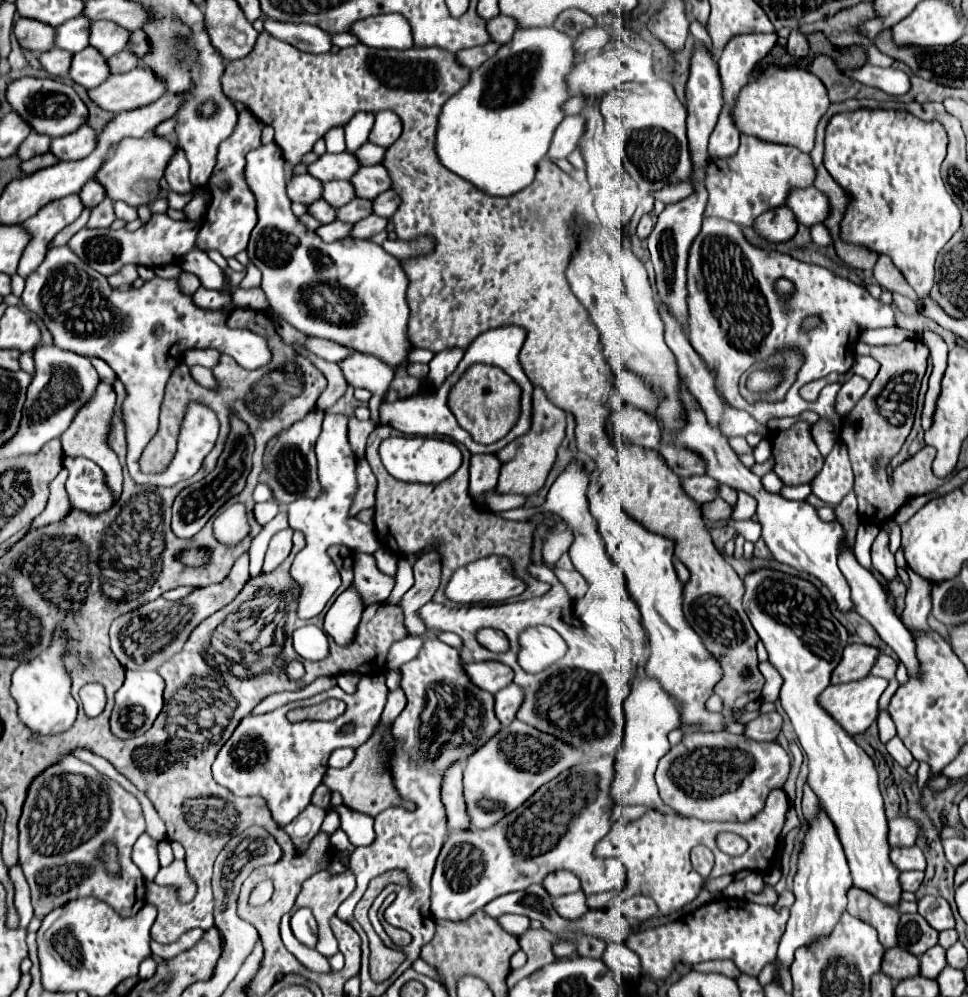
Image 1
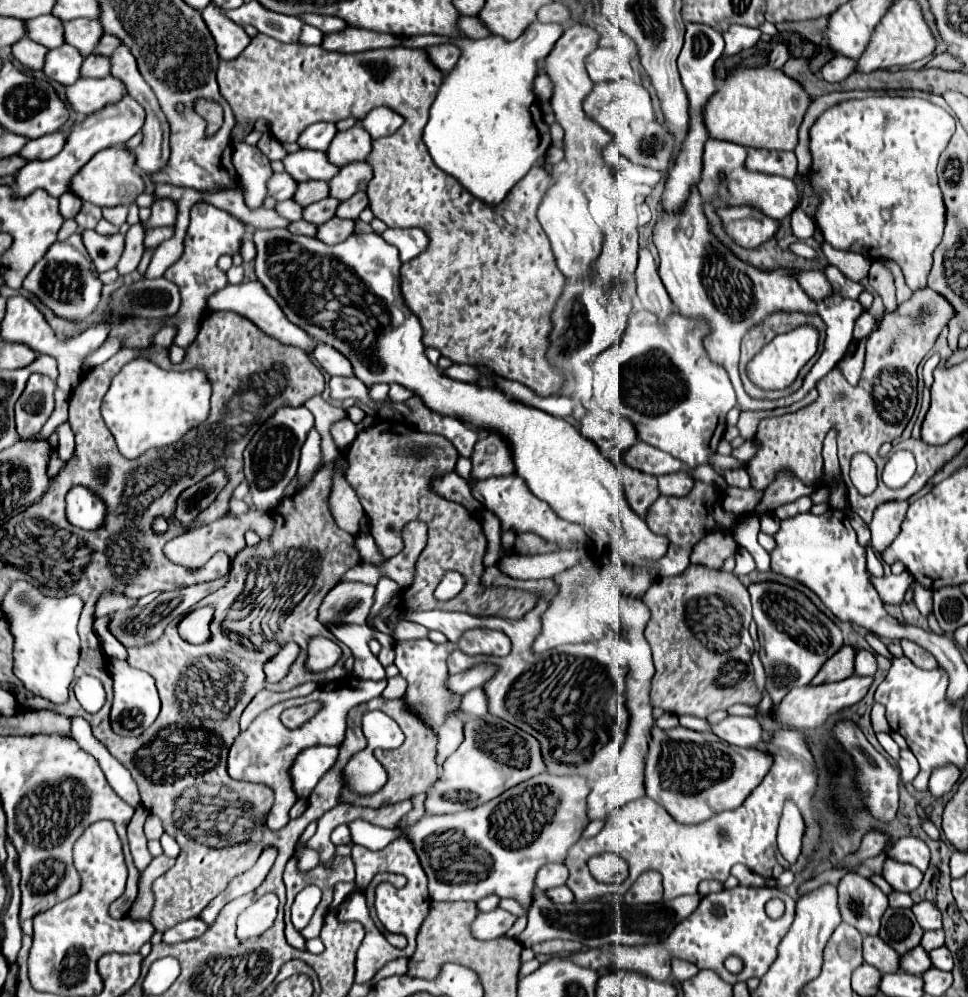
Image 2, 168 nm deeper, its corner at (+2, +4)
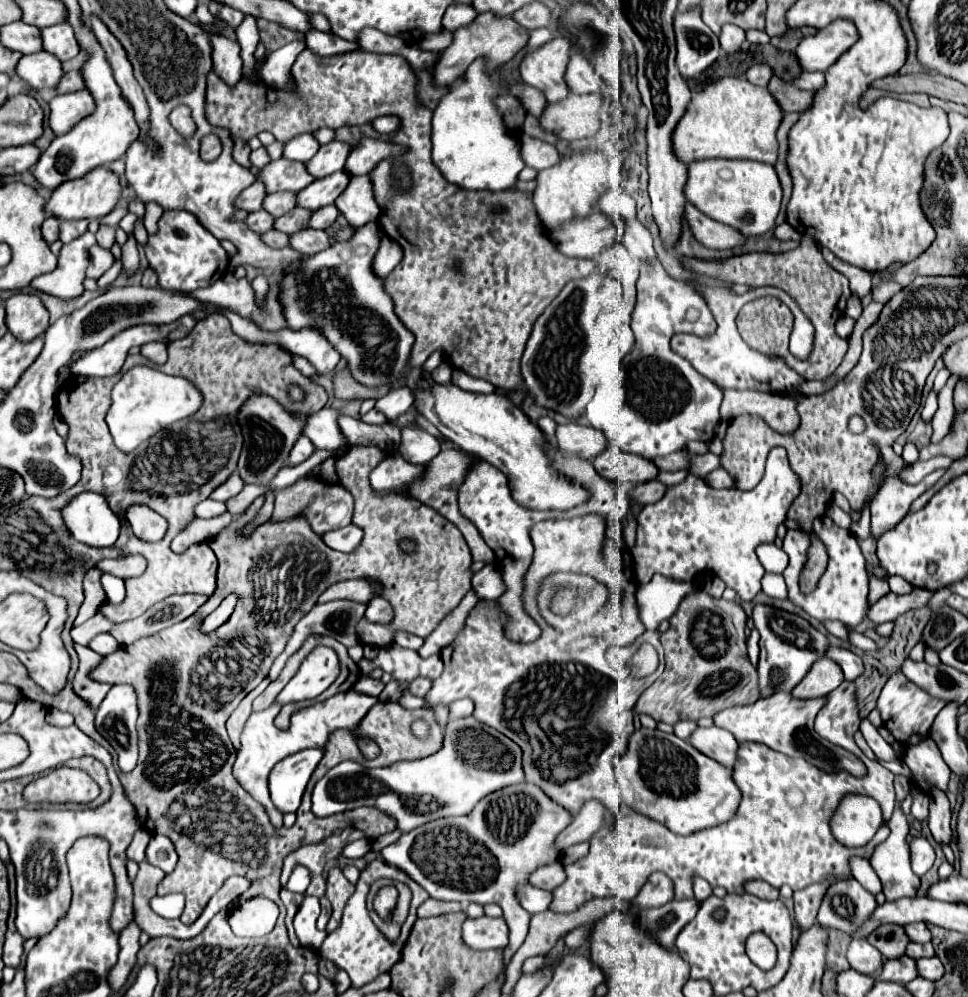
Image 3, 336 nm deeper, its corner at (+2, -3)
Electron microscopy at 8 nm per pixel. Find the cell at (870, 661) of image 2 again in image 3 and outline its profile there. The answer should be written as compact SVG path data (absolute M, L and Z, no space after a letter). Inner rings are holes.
M830 645L830 647L826 649L826 657L840 665L840 669L842 669L846 681L854 681L854 679L856 679L858 675L862 675L862 671L864 671L862 659L860 659L858 655L854 655L852 651L848 651L848 649L832 647L832 645Z

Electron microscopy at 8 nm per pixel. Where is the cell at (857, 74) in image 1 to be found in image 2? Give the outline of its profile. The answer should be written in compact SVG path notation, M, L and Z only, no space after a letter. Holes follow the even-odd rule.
M834 56L820 72L822 72L822 78L828 80L828 82L842 82L846 80L850 74L854 74L854 66L858 66L858 62L854 58L848 58L848 56Z

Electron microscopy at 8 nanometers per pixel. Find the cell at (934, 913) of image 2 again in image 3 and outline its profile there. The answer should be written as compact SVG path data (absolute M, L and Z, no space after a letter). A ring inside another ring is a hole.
M910 923L910 925L904 927L904 931L906 931L908 939L914 941L914 943L928 943L930 937L932 937L926 923Z

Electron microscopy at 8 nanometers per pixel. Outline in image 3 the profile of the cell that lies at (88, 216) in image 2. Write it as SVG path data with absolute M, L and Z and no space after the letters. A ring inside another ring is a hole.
M80 219L80 221L62 221L60 223L60 241L62 243L70 243L76 237L80 237L82 233L86 233L88 229L88 221Z

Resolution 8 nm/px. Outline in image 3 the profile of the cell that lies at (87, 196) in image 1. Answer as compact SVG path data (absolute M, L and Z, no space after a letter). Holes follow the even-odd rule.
M46 217L42 223L42 239L52 245L58 239L58 219L56 217Z

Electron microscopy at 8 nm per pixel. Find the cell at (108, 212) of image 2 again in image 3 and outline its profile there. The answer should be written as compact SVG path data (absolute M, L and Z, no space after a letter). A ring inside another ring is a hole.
M102 225L98 231L96 231L96 241L102 249L110 249L114 245L114 227L106 227Z

